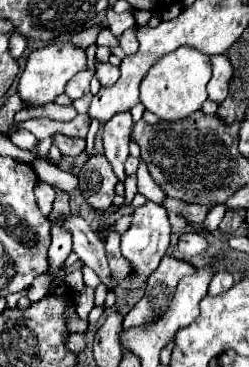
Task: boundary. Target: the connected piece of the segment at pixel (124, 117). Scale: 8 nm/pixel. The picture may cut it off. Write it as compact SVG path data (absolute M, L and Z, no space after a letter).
M119 112L103 128L105 156L113 168L121 168L121 174L123 174L123 162L129 156L131 126L133 126L131 112Z

